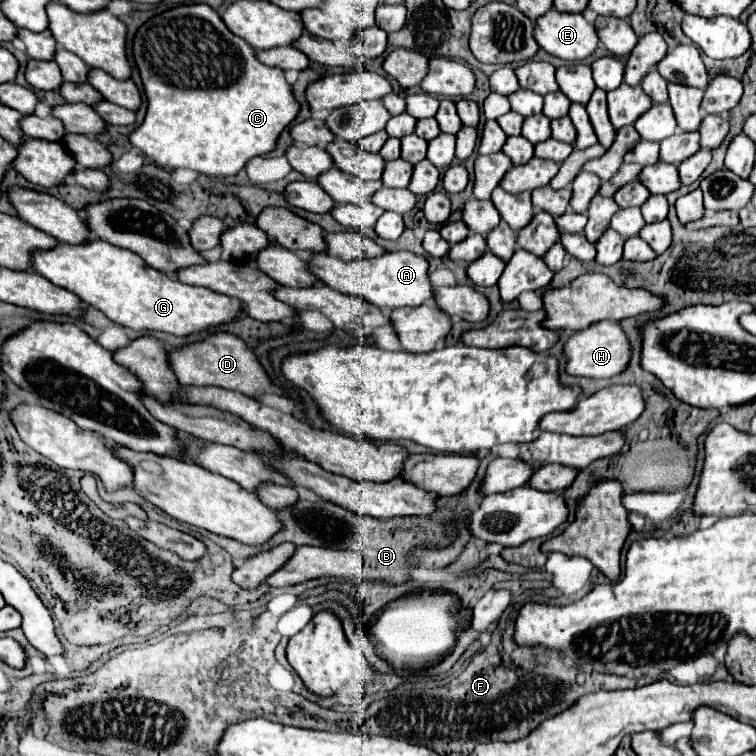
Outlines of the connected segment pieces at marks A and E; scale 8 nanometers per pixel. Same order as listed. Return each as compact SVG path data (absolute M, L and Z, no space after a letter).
M407 250L387 252L371 260L355 260L355 262L343 262L323 252L323 254L313 254L309 268L329 288L343 292L343 294L361 296L385 312L391 312L403 306L421 306L433 298L433 284L429 280L427 258L407 252Z
M557 10L541 16L535 22L533 34L545 52L567 62L589 58L599 44L593 24L583 14L563 14Z

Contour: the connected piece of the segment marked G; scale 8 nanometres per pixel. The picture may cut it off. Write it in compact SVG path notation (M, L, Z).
M103 240L81 246L61 242L59 248L37 252L33 256L33 268L55 286L77 294L85 304L101 310L113 322L133 330L161 330L173 336L191 336L243 316L239 300L183 284L173 276L153 270L137 254Z

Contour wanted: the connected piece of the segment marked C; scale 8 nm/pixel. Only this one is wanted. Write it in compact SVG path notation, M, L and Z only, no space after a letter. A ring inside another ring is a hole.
M207 4L179 6L179 8L167 10L167 12L159 14L159 16L155 16L155 18L151 18L149 22L145 22L137 30L137 36L133 40L133 58L135 58L135 64L139 68L139 74L141 74L149 104L147 104L145 122L129 136L129 140L143 154L151 156L155 160L155 164L159 164L163 168L169 168L169 170L173 170L173 168L189 168L189 170L197 170L201 174L217 176L217 178L235 176L247 164L249 158L263 156L263 154L269 154L269 152L275 150L281 132L295 120L295 116L299 114L299 108L301 108L299 102L295 100L293 92L291 92L291 86L287 84L287 80L283 76L283 70L261 64L257 60L257 56L255 56L255 50L249 48L249 44L245 44L245 40L239 40L239 36L233 36L233 32L229 32L229 28L225 28L225 22L219 18L219 14L213 8L209 8Z

